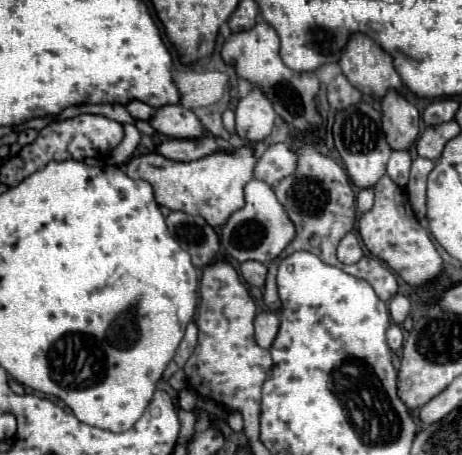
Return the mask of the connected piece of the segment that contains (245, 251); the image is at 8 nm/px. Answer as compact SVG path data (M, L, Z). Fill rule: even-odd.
M253 178L245 188L245 206L239 208L239 212L233 212L231 220L227 220L221 230L221 248L227 256L233 256L239 262L257 260L269 264L287 248L293 238L295 224L291 224L283 204L279 204L275 190L269 184L263 184L263 180Z

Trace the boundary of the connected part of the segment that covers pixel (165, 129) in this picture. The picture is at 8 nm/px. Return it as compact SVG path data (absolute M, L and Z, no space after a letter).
M179 104L155 108L155 116L151 116L149 124L159 134L165 134L169 138L197 138L203 134L199 118Z

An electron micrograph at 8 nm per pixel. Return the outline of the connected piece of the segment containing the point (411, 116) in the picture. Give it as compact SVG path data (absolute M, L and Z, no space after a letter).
M389 90L381 100L383 132L393 150L409 150L419 134L419 112L395 90Z

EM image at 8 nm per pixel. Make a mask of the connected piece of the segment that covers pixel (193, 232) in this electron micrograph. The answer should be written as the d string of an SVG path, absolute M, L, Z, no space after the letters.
M171 212L167 218L167 228L179 246L189 252L195 266L207 266L213 262L219 250L219 238L215 230L201 218L189 216L185 212Z

